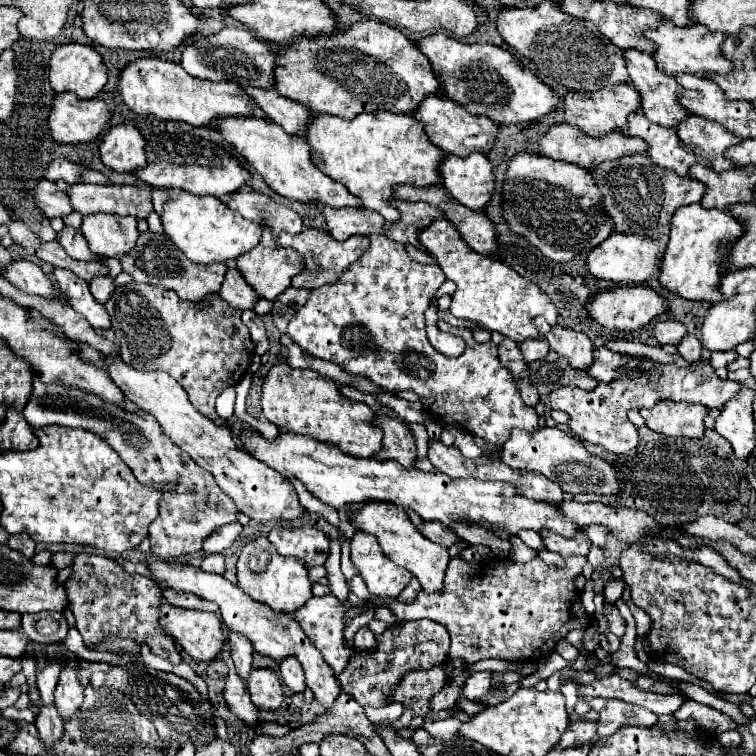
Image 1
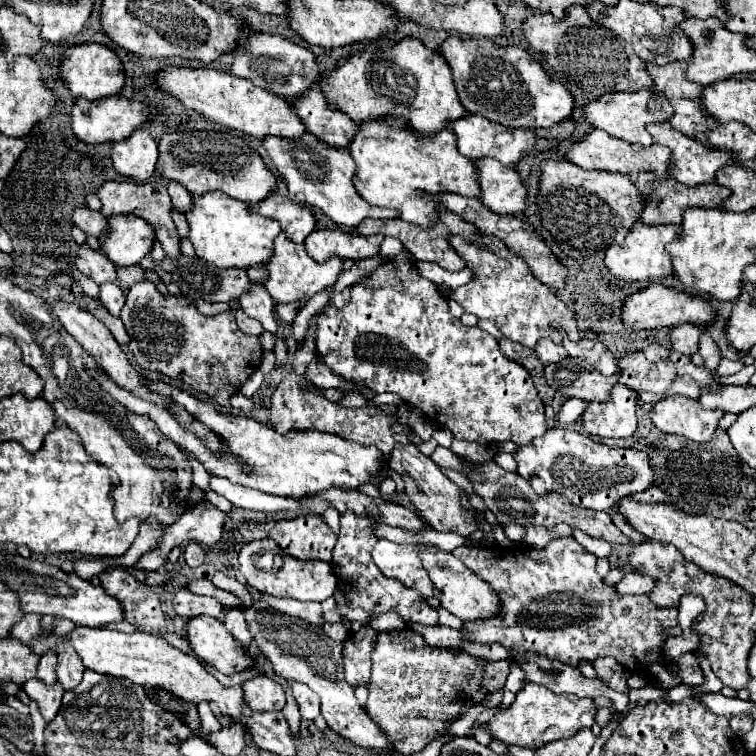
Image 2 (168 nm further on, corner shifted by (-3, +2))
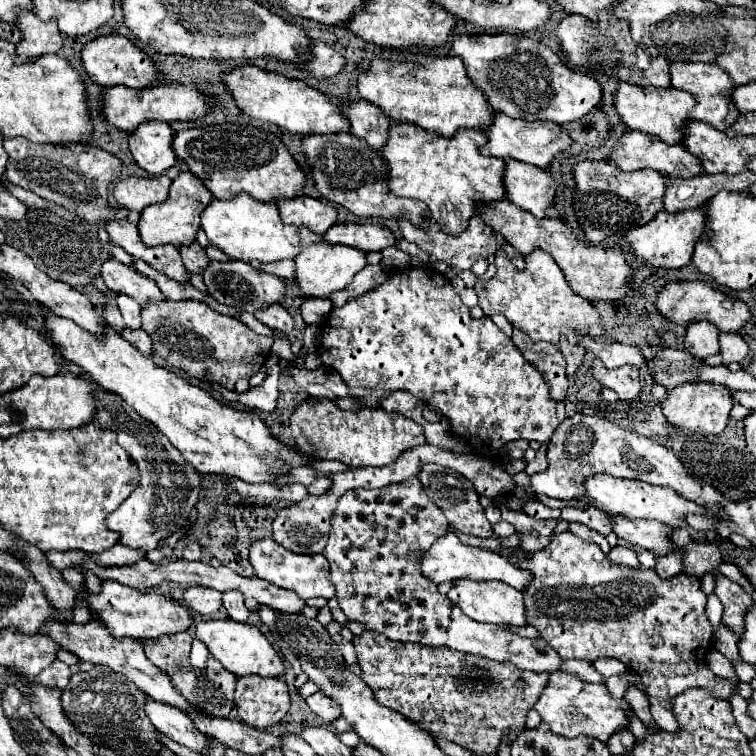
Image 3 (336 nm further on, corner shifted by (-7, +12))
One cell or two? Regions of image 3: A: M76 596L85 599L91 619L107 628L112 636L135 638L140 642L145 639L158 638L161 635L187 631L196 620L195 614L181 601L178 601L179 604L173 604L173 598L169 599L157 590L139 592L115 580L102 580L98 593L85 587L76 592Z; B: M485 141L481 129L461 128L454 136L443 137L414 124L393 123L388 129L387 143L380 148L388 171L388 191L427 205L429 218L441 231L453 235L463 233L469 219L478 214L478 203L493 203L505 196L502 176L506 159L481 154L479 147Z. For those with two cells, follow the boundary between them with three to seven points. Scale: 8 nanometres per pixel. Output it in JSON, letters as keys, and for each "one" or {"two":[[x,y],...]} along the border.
{"A":"one","B":"one"}

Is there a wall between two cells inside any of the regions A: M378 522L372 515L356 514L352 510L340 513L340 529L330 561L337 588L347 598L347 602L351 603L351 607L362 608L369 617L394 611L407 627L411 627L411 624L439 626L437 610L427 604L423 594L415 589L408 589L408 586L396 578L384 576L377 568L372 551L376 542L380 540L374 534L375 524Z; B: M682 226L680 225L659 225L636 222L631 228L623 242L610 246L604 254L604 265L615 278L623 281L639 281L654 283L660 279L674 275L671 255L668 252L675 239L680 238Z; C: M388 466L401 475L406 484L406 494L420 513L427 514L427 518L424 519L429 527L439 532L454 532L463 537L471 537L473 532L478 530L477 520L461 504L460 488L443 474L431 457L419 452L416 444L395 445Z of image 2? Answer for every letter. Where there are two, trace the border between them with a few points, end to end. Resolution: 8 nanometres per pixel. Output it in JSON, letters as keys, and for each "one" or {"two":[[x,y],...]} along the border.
{"A":"one","B":"one","C":"one"}

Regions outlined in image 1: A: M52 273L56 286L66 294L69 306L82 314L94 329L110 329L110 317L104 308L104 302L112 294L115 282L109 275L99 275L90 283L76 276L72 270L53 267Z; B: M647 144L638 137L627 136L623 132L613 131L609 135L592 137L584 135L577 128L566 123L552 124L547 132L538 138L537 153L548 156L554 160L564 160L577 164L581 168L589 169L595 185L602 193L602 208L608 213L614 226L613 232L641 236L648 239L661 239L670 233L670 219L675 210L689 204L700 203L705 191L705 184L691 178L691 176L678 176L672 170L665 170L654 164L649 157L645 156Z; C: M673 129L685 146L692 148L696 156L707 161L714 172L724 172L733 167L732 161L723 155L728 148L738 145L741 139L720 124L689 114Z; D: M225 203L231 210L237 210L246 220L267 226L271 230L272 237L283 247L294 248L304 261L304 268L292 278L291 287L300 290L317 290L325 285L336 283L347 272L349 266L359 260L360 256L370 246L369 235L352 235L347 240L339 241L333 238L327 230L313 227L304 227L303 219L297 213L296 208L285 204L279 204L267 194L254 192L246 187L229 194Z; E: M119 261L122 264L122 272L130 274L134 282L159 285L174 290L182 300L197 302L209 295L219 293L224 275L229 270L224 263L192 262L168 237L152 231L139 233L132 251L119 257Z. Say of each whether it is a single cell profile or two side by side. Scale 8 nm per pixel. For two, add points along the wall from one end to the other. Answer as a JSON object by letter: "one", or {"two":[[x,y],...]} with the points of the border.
{"A":{"two":[[89,283],[90,293],[102,305]]},"B":{"two":[[644,155],[621,155],[615,159],[603,160],[589,169]]},"C":"one","D":{"two":[[303,226],[296,233],[283,230],[276,239]]},"E":"one"}

